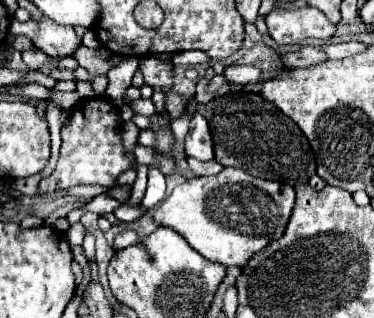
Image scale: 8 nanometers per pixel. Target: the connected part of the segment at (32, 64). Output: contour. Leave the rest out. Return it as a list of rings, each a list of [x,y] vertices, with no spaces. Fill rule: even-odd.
[[[33,46],[31,50],[25,50],[25,52],[23,52],[23,62],[25,62],[31,70],[37,70],[39,66],[49,64],[49,62],[51,62],[51,58],[49,58],[49,56],[45,56],[43,52],[39,52],[39,50]]]

